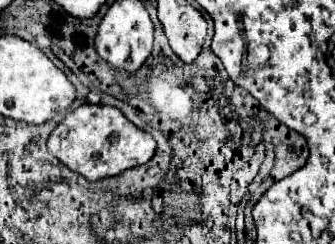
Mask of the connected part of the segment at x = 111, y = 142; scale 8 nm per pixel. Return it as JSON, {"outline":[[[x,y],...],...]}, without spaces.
{"outline":[[[84,103],[70,111],[48,139],[48,151],[72,171],[84,175],[88,181],[114,177],[124,169],[148,163],[156,151],[156,141],[146,131],[130,123],[118,107]]]}

